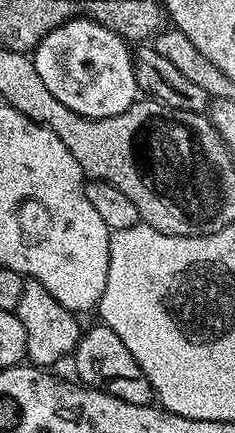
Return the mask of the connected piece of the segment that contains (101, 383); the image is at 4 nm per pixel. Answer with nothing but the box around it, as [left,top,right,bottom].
[73,323,152,405]

